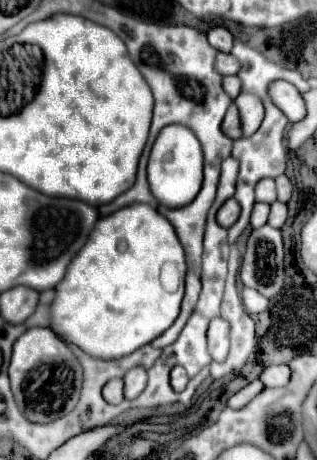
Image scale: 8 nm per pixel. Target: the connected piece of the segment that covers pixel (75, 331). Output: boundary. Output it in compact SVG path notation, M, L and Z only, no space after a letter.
M149 204L125 206L95 224L87 244L69 264L65 280L57 284L57 296L51 304L51 328L57 330L61 338L77 344L83 352L95 358L115 360L131 354L161 336L179 316L179 306L185 294L185 272L185 252L169 220L165 220L165 216L161 216L157 208Z

